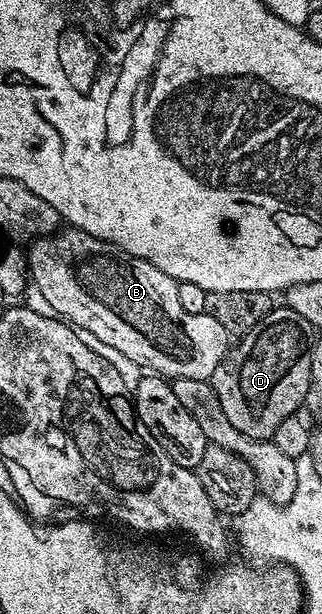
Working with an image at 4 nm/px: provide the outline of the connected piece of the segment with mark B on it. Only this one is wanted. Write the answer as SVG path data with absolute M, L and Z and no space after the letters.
M70 227L30 242L26 258L30 280L45 295L45 303L54 316L70 323L76 330L89 331L106 346L121 351L126 358L133 359L152 374L168 379L180 377L205 381L217 371L221 359L227 354L229 334L225 327L208 313L189 315L189 311L184 311L177 295L179 282L165 275L165 271L157 271L153 263L145 263L145 259L137 259L124 249Z

